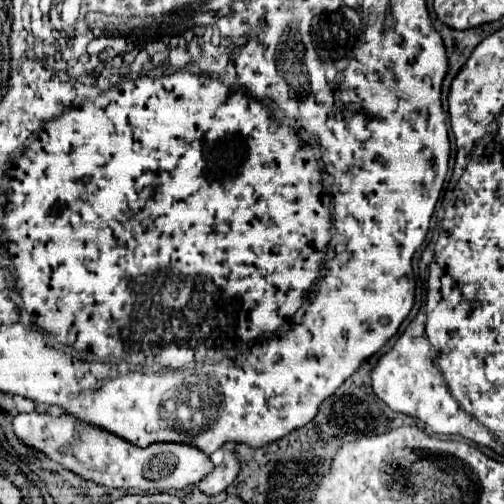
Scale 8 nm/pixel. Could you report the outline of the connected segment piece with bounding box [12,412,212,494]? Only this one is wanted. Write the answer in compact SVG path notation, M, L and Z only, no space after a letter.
M36 412L18 414L12 422L12 430L24 446L46 454L50 460L62 464L76 476L106 488L140 490L142 494L180 490L198 484L212 470L210 458L190 444L152 444L148 448L136 448L106 430L80 424L72 416L56 418Z

